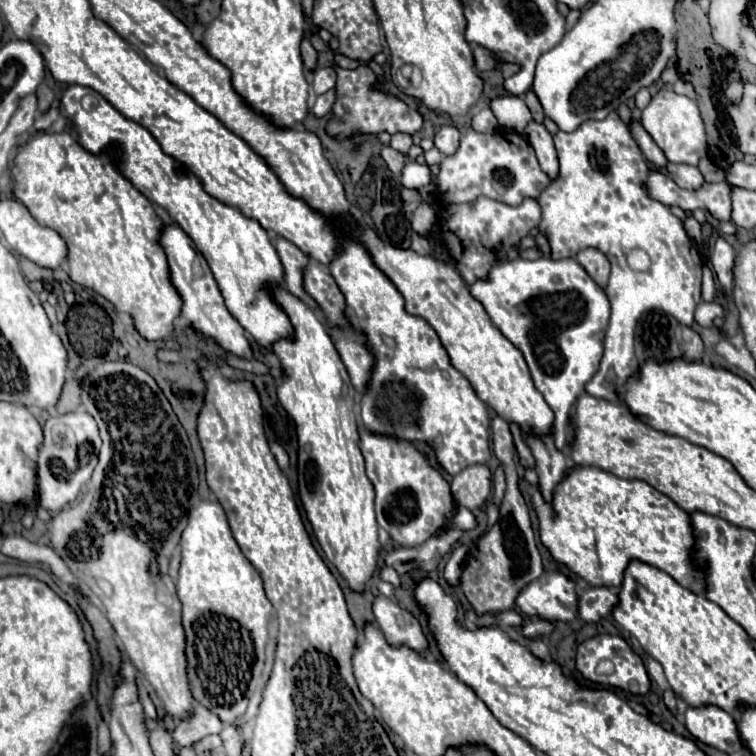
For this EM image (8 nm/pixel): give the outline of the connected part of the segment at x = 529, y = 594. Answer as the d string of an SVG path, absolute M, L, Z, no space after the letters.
M544 572L520 590L516 606L526 616L562 622L576 620L576 584L560 572Z

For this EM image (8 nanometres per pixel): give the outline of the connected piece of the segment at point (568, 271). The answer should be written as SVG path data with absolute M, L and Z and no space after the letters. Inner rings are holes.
M518 258L492 268L488 280L478 280L470 286L472 296L482 302L490 320L498 330L524 354L536 388L546 398L554 412L554 442L556 448L568 448L568 418L570 410L584 392L584 386L598 372L602 358L604 332L610 320L610 300L606 292L588 276L574 260ZM534 312L552 312L552 326L538 320Z

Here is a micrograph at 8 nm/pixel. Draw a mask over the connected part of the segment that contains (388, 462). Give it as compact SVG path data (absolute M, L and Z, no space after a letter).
M360 424L360 450L366 460L368 478L376 490L376 520L392 540L402 546L418 546L446 532L456 514L456 500L450 490L450 482L444 474L434 468L424 452L420 452L410 440L396 440L394 436L384 436L370 432Z

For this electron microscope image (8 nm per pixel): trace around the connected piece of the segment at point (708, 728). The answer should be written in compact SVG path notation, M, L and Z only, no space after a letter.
M706 704L700 708L688 706L684 724L694 738L698 738L700 742L714 746L726 754L744 750L740 736L736 732L734 716L724 712L718 706L712 706L712 704Z

